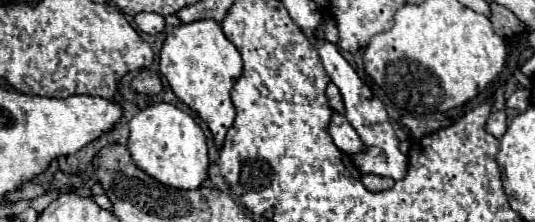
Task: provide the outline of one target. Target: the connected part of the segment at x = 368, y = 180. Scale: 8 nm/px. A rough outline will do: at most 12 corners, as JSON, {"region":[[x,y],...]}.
{"region":[[363,175],[367,191],[385,191],[393,187],[391,177]]}

